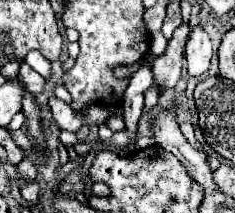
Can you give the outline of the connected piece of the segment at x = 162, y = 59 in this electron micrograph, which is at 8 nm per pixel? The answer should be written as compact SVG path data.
M180 25L178 31L174 31L174 37L168 41L166 51L160 57L156 57L152 63L154 81L164 91L174 89L176 83L180 81L182 51L184 51L184 43L188 39L188 31L190 31L188 25Z

